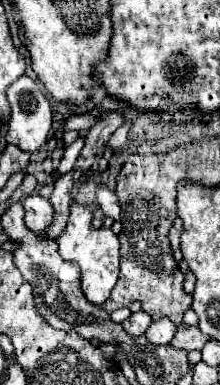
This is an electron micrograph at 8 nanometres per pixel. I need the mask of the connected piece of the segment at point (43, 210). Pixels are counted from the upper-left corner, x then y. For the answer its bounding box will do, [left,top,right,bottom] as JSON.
[25,195,53,233]

